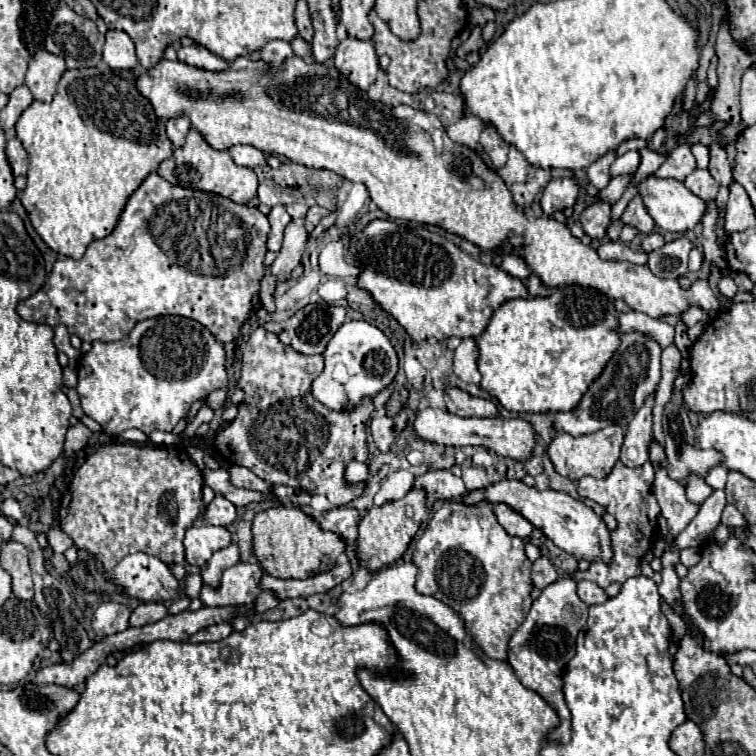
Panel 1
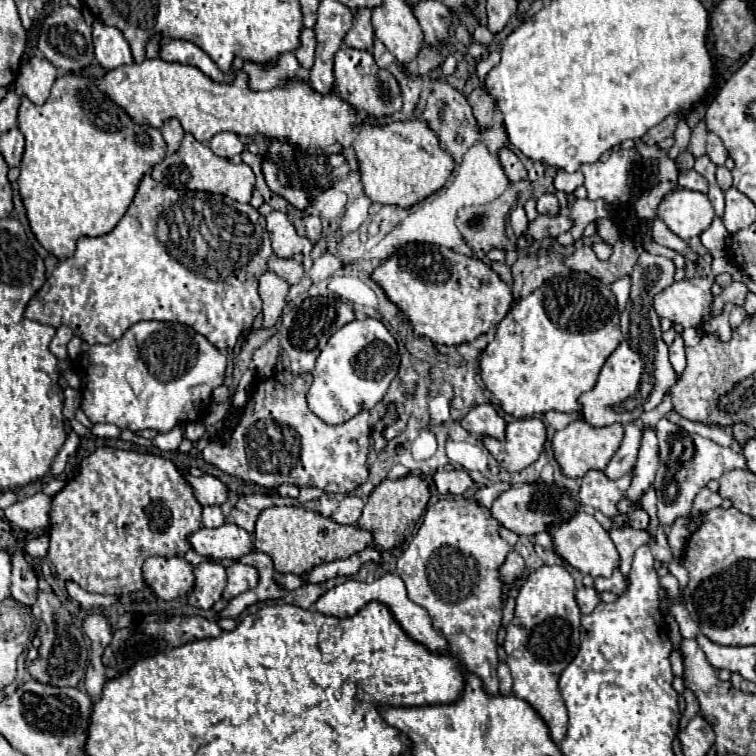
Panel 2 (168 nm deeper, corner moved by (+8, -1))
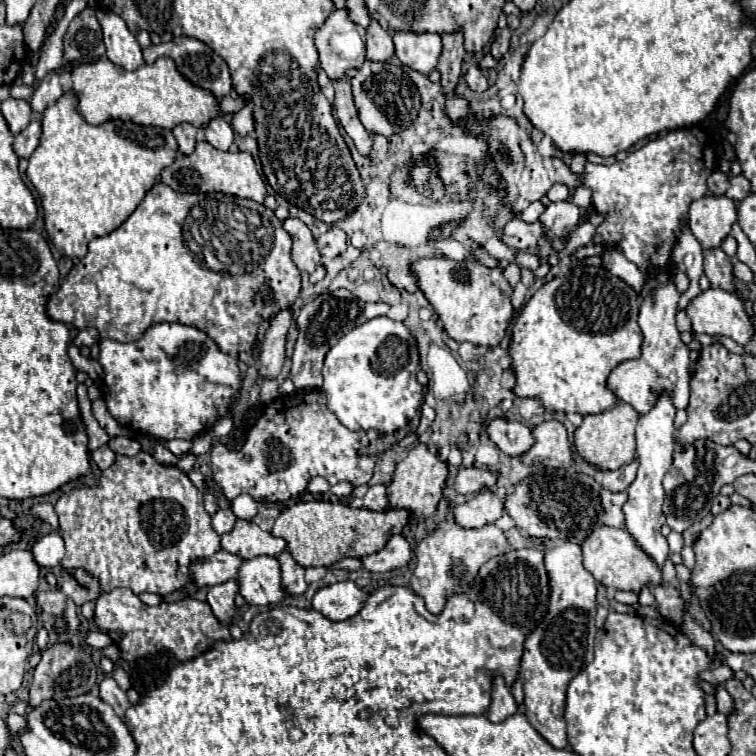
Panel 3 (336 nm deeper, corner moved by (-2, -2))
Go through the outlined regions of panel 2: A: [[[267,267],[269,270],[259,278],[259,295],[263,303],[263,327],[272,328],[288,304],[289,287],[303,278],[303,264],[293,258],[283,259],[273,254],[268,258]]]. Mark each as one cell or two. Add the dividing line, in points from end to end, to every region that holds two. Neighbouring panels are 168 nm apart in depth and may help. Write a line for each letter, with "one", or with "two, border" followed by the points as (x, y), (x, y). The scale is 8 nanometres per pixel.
A: two, border (268, 270), (278, 273), (290, 285)

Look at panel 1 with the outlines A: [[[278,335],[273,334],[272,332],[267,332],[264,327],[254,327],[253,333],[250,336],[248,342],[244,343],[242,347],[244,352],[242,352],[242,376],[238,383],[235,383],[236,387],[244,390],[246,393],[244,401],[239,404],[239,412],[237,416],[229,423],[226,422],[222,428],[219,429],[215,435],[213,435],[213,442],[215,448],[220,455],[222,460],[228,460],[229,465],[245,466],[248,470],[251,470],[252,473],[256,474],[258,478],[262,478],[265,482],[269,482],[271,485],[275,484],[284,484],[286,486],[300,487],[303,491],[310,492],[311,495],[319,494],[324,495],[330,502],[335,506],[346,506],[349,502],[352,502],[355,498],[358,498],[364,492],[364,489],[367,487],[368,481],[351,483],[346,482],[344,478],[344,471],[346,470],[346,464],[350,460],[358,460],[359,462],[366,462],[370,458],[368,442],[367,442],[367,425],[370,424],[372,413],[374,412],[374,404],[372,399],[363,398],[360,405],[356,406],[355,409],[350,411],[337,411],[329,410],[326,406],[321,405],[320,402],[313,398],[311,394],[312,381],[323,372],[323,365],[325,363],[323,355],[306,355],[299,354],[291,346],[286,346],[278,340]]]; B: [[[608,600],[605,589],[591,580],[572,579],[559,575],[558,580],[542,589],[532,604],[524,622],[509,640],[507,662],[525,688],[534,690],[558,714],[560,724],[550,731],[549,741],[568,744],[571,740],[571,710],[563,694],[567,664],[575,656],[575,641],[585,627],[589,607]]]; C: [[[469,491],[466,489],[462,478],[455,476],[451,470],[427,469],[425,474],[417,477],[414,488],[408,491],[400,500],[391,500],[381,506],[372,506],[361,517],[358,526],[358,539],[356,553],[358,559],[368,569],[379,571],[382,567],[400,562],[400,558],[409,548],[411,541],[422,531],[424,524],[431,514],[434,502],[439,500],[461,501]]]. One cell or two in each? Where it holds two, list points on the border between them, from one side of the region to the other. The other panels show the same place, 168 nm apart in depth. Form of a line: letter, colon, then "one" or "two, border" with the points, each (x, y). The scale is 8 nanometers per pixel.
A: one
B: two, border (577, 581), (576, 593), (589, 606)
C: two, border (414, 488), (420, 487), (424, 491), (426, 506), (430, 510)

